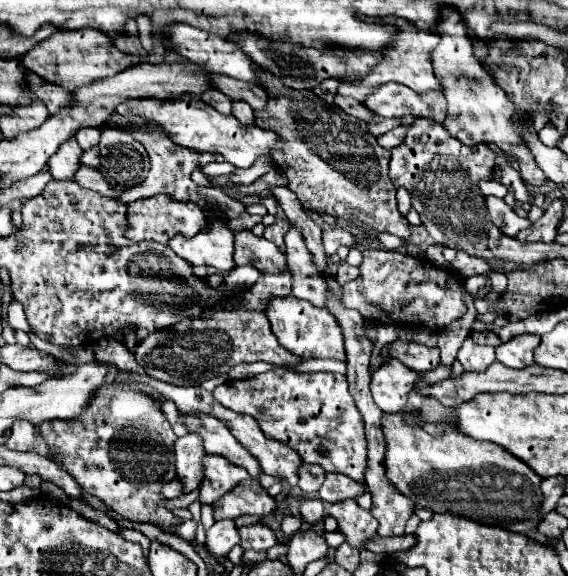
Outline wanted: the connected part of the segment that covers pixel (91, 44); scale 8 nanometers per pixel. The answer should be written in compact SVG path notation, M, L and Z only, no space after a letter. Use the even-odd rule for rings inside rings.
M81 28L71 32L55 32L47 40L39 42L33 50L29 50L23 56L23 62L27 68L33 68L35 74L39 74L43 80L63 86L65 90L75 90L79 86L91 84L97 78L113 76L117 72L123 72L129 66L141 64L139 56L123 54L119 52L109 36L103 36L103 32L95 28Z

